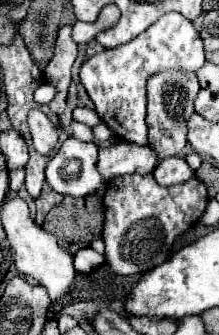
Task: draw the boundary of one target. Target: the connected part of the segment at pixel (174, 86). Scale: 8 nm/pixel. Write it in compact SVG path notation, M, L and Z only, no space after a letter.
M179 70L161 72L149 78L147 82L147 126L149 126L149 142L157 154L157 160L163 162L169 156L177 156L187 146L187 122L193 114L193 102L197 92L201 90L195 74L185 74Z

